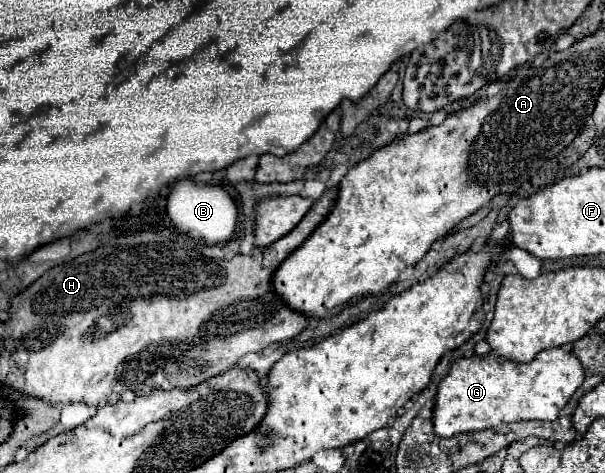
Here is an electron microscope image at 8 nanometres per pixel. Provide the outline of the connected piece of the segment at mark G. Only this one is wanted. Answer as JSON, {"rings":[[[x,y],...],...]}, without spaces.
{"rings":[[[567,349],[541,351],[533,363],[513,363],[499,355],[457,359],[439,383],[433,425],[439,437],[483,431],[523,419],[555,421],[585,379],[581,361]]]}

